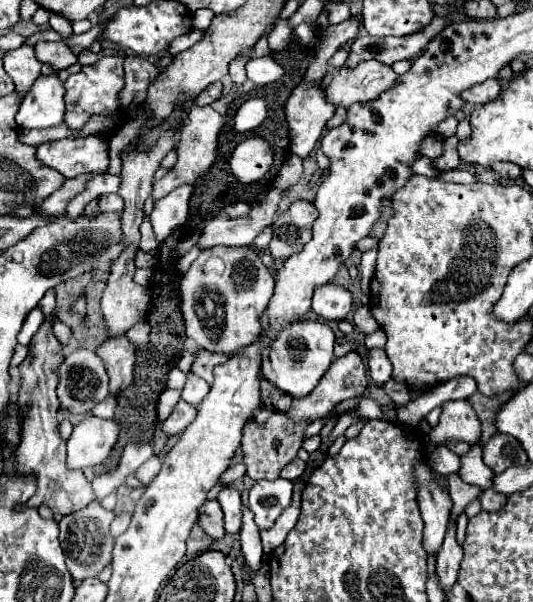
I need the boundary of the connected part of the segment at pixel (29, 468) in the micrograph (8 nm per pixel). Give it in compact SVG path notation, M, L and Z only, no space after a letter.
M49 319L35 333L31 341L31 353L19 365L21 381L23 381L19 391L19 401L29 405L29 411L25 411L29 415L25 415L25 421L23 421L25 427L21 429L21 443L17 445L17 473L21 475L33 473L37 477L37 491L23 507L47 505L55 513L69 515L87 507L95 499L95 495L83 471L71 471L65 465L65 441L59 435L59 423L57 423L59 399L55 395L55 387L57 387L55 371L63 363L61 347L63 345L51 333L51 319Z

